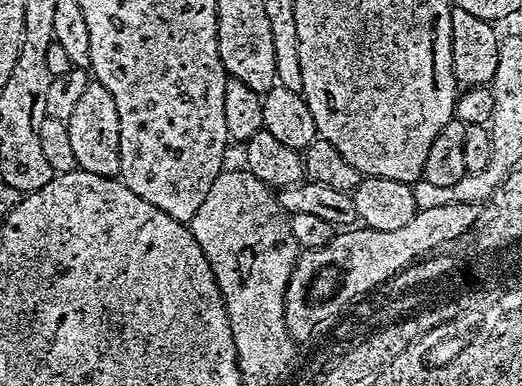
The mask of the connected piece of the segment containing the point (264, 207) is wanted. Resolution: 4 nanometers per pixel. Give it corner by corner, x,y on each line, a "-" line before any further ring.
238,168
217,175
211,190
207,190
207,198
187,223
225,299
238,357
250,367
265,368
275,366
287,354
278,289
283,286
283,277
291,274
289,263
299,245
274,189
255,174

